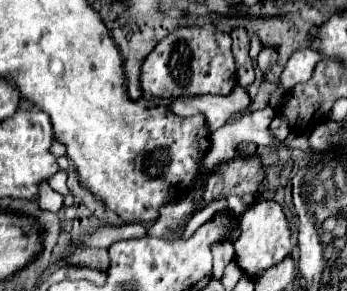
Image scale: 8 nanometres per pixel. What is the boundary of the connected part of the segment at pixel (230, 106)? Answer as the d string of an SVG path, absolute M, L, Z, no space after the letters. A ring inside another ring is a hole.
M236 85L230 95L218 97L218 95L200 95L200 97L190 97L190 99L174 99L170 105L170 111L180 115L180 117L190 117L190 115L204 115L208 131L216 131L222 127L230 117L238 115L240 111L248 109L252 103L250 95Z

